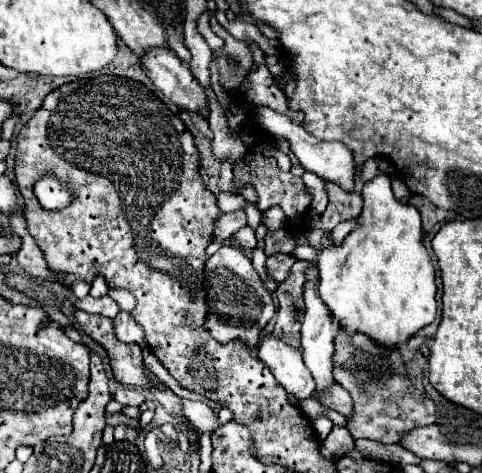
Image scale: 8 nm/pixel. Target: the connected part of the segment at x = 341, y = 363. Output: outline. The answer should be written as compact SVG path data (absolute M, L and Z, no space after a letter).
M338 331L334 343L334 379L354 399L354 415L346 427L354 439L364 437L378 443L398 443L400 433L434 423L436 405L408 381L398 349L376 345L362 333L346 335L344 331Z

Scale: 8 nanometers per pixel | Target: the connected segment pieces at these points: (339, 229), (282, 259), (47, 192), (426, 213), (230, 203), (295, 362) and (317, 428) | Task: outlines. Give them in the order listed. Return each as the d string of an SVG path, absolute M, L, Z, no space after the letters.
M357 220L343 221L334 228L332 233L330 234L330 237L334 244L340 244L346 238L346 236L357 227Z
M278 253L278 255L272 255L266 259L266 271L272 279L276 279L278 283L282 283L290 271L290 267L294 265L294 257L292 255L284 255L284 253Z
M54 175L42 177L34 185L34 195L42 209L60 209L72 201L72 195L66 191L64 183L60 179L54 179Z
M412 195L408 203L410 203L410 205L414 205L414 207L420 211L424 233L426 233L426 231L430 231L436 223L440 223L440 221L452 221L452 219L456 217L456 215L454 215L454 211L438 209L438 207L434 207L432 203L428 203L428 199L426 199L426 197L422 197L422 195Z
M218 193L216 195L216 205L222 213L228 213L228 211L234 211L234 209L242 209L246 205L244 197L242 195L228 195L228 193Z
M264 335L258 343L258 357L272 371L278 383L282 383L288 395L294 395L298 401L312 397L314 379L310 371L306 371L298 349L292 349L274 335Z
M318 415L318 417L312 421L312 429L314 429L318 441L324 441L324 439L328 437L328 433L332 431L332 427L334 427L334 423L332 423L326 415Z

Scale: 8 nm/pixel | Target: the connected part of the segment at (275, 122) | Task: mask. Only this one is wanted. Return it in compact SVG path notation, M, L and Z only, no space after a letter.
M258 107L256 109L258 113L258 123L272 135L272 137L286 137L290 141L290 149L294 151L294 155L298 157L300 165L306 169L306 171L312 171L316 173L318 177L322 177L324 181L332 181L336 183L338 187L342 187L346 193L352 193L354 189L354 173L356 173L356 165L354 165L354 159L352 159L352 151L342 145L342 143L328 143L328 141L320 141L316 137L312 137L310 133L304 131L302 125L296 125L288 119L288 115L282 115L282 113L276 113L268 107Z

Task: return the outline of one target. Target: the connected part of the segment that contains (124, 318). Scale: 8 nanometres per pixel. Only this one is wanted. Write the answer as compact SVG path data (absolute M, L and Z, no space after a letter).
M120 311L114 319L114 335L116 339L124 341L124 343L140 343L144 341L144 335L142 335L142 329L138 329L138 325L134 323L132 315L126 313L126 311Z

